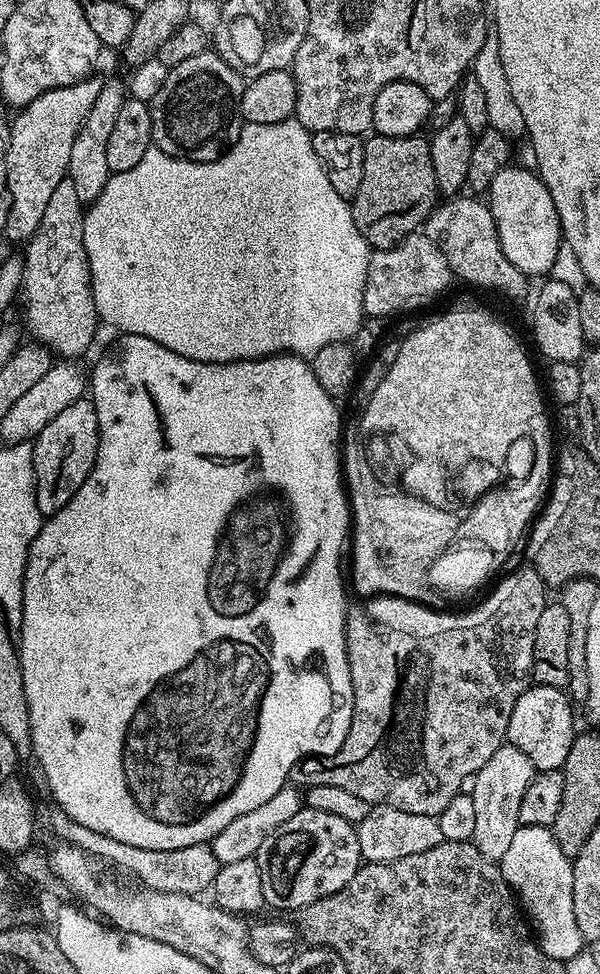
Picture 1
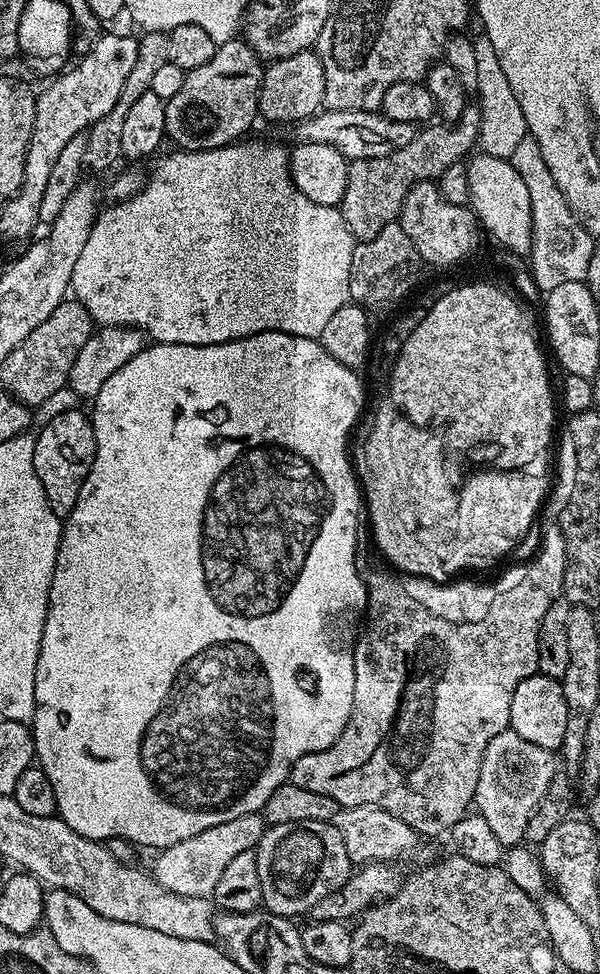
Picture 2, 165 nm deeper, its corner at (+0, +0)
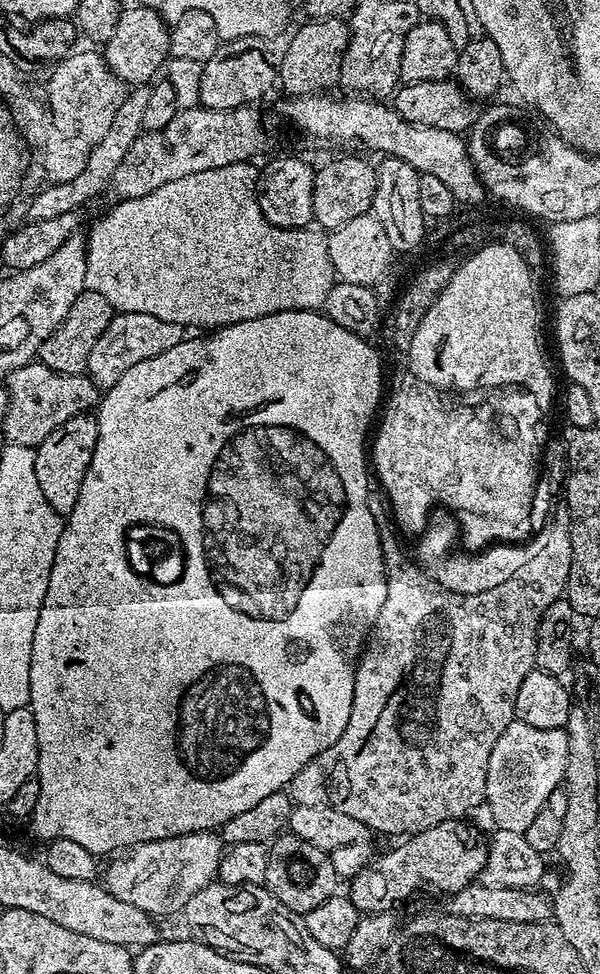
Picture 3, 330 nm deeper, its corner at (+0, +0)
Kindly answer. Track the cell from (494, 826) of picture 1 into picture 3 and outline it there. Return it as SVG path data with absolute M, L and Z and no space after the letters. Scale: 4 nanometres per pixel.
M515 719L506 730L502 730L502 738L498 738L494 750L490 750L484 795L496 828L524 832L526 826L530 826L538 810L542 810L542 802L563 785L567 753L568 734L565 729L538 730L538 726L526 726L526 722Z

